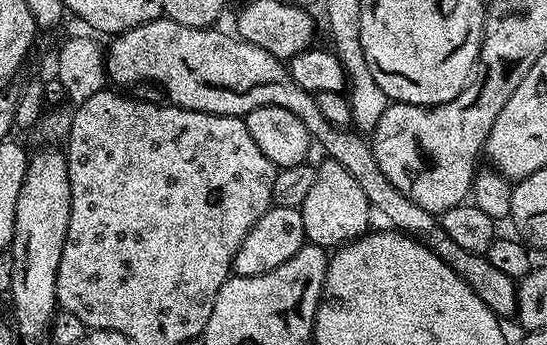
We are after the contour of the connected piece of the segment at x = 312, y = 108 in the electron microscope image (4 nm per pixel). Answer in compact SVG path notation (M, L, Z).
M161 17L138 25L129 31L122 31L109 42L112 44L108 49L106 47L107 78L111 82L113 79L117 83L115 86L120 89L128 89L124 87L132 87L135 83L157 83L168 94L165 95L167 102L191 111L205 111L211 115L243 117L259 107L290 109L290 113L294 113L294 117L298 117L298 121L302 121L302 125L306 125L309 135L315 140L318 147L320 143L321 149L325 151L323 154L327 158L338 161L342 165L342 169L347 169L350 172L350 177L354 177L354 181L358 181L358 185L362 185L362 193L366 193L368 206L373 212L381 211L392 222L389 224L395 230L405 235L411 235L419 243L427 245L438 257L442 257L442 261L446 261L446 265L450 265L450 269L454 269L458 273L458 277L462 277L462 281L466 281L466 285L470 285L470 289L474 289L474 293L478 293L480 300L493 313L501 317L516 315L517 280L506 277L506 273L502 273L496 266L490 265L487 255L470 253L466 249L460 248L447 235L446 229L442 229L437 216L422 209L422 205L414 205L414 201L410 201L410 197L406 197L401 191L394 189L394 185L390 185L386 173L382 173L382 169L376 164L376 152L372 150L371 142L355 130L330 125L330 121L326 121L318 109L316 96L311 91L302 89L302 85L298 85L294 81L294 77L290 77L285 60L266 53L266 49L258 49L258 45L250 45L245 39L239 38L235 34L227 35L224 31L216 30L220 29L187 27L178 25L178 21L173 19Z

